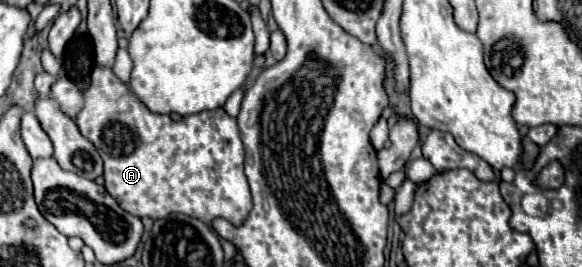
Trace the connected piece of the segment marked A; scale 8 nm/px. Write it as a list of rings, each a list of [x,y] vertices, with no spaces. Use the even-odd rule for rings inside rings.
[[[97,65],[91,73],[91,83],[87,87],[87,91],[83,93],[85,95],[85,105],[83,109],[79,111],[77,115],[77,127],[79,131],[83,133],[83,137],[87,137],[99,151],[99,155],[103,157],[105,161],[105,189],[109,191],[109,195],[125,209],[129,211],[131,215],[135,217],[151,217],[151,219],[163,219],[171,213],[185,213],[189,217],[195,217],[207,225],[211,225],[213,219],[221,217],[221,219],[227,219],[231,225],[239,227],[245,223],[249,211],[251,211],[251,191],[249,191],[249,183],[247,183],[247,177],[243,173],[243,157],[245,157],[245,151],[243,151],[243,143],[241,143],[241,137],[239,137],[239,129],[237,129],[237,121],[235,117],[229,117],[225,109],[219,111],[201,111],[201,113],[195,113],[195,115],[187,115],[187,117],[181,117],[181,121],[173,121],[169,115],[159,115],[159,113],[153,113],[149,111],[139,99],[137,95],[133,95],[133,91],[129,89],[129,85],[125,85],[109,67],[101,67]]]

